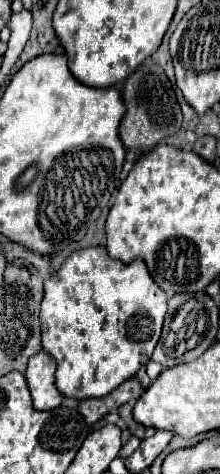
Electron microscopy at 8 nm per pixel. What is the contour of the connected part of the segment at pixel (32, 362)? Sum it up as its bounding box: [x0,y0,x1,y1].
[25,352,63,410]

